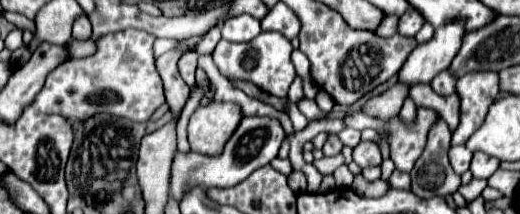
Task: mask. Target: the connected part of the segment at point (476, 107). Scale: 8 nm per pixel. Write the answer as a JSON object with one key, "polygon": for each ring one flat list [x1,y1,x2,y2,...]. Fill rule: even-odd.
{"polygon":[[496,71,468,73,466,77,458,79,456,91,462,93,462,109,460,109,460,125,452,133,452,145,460,143,464,145,468,137,474,133,474,129,484,121,486,109,500,93,498,81,500,79]]}

